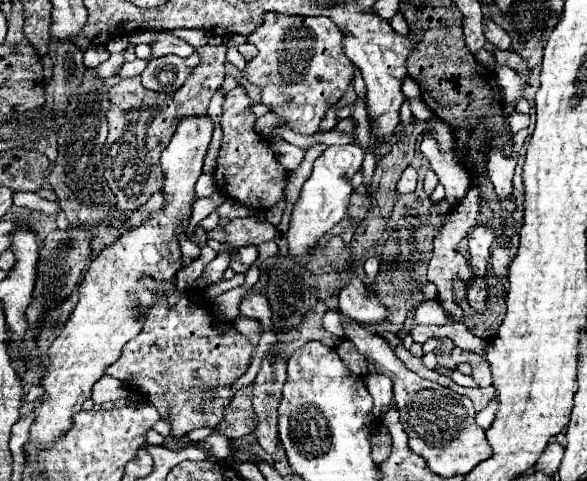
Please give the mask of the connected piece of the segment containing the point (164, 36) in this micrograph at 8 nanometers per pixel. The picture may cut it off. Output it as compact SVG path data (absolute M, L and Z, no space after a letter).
M160 29L160 31L154 31L154 33L156 33L156 39L150 45L154 58L160 57L160 55L168 55L168 53L174 53L174 55L180 55L180 57L188 57L188 55L194 53L194 47L190 43L182 41L180 37L176 37L174 31Z

